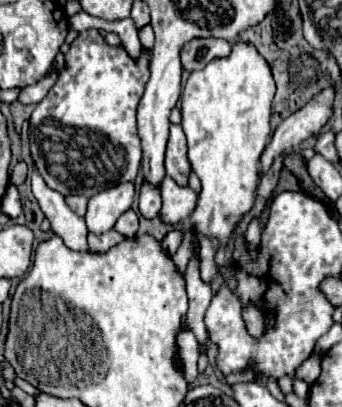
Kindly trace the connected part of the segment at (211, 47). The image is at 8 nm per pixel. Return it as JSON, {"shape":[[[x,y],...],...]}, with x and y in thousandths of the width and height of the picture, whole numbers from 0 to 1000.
{"shape":[[[570,93],[529,123],[529,157],[541,172],[588,172],[629,143],[664,143],[681,108],[640,93]]]}

